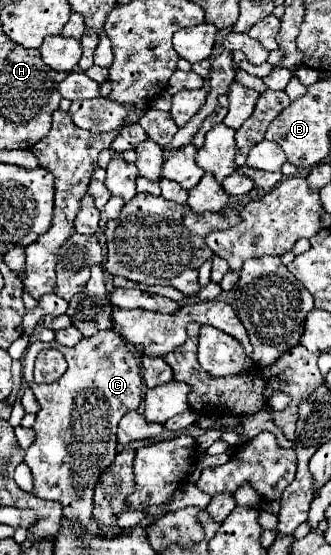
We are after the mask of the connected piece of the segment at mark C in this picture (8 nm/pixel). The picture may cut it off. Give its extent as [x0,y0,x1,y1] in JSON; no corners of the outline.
[23,330,143,528]

